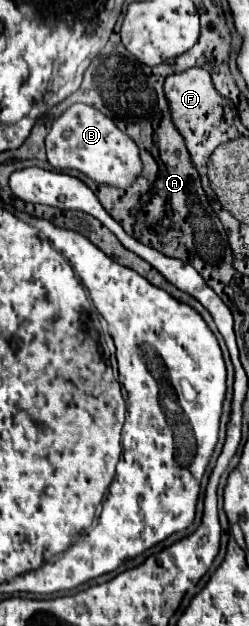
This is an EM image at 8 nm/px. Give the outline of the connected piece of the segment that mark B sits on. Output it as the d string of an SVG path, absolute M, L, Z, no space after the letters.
M72 104L54 120L50 134L46 136L46 154L52 168L78 170L94 182L114 188L130 188L142 172L142 160L136 142L116 128L112 118L86 104Z

